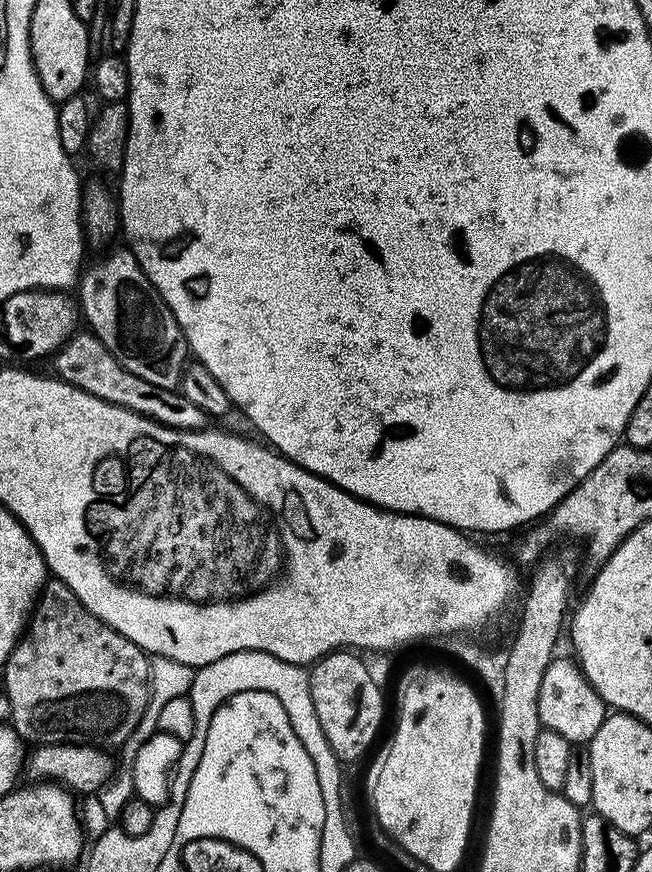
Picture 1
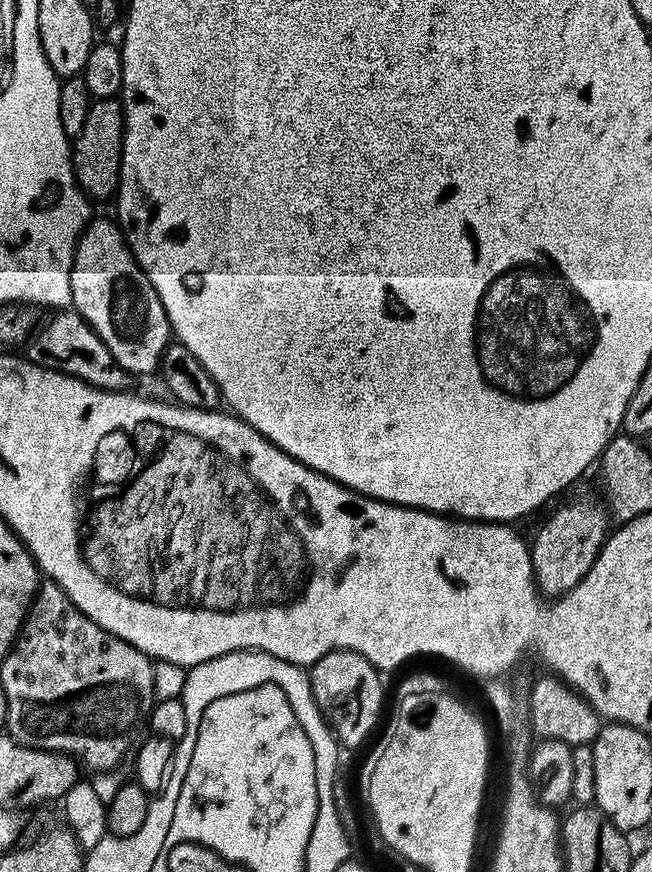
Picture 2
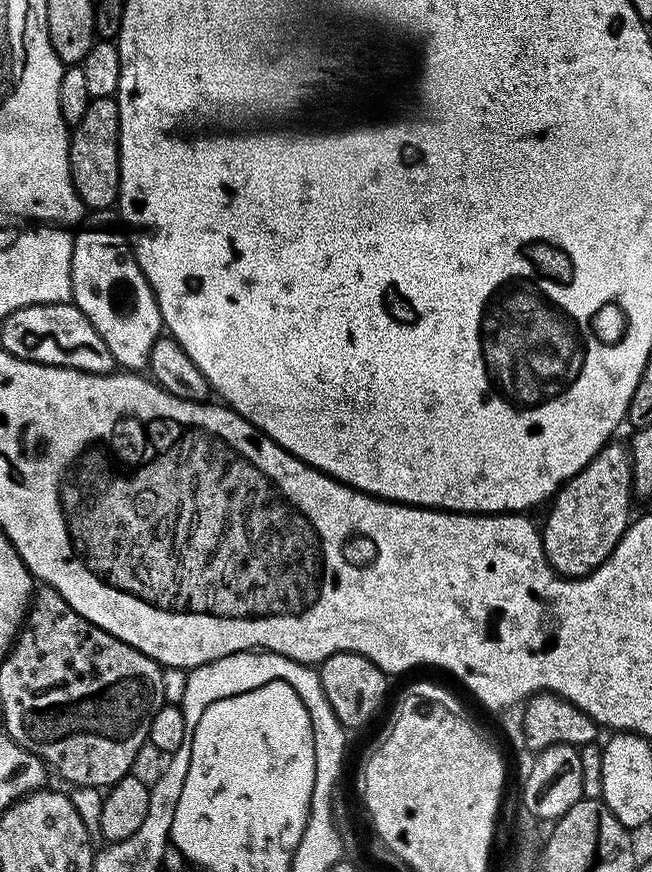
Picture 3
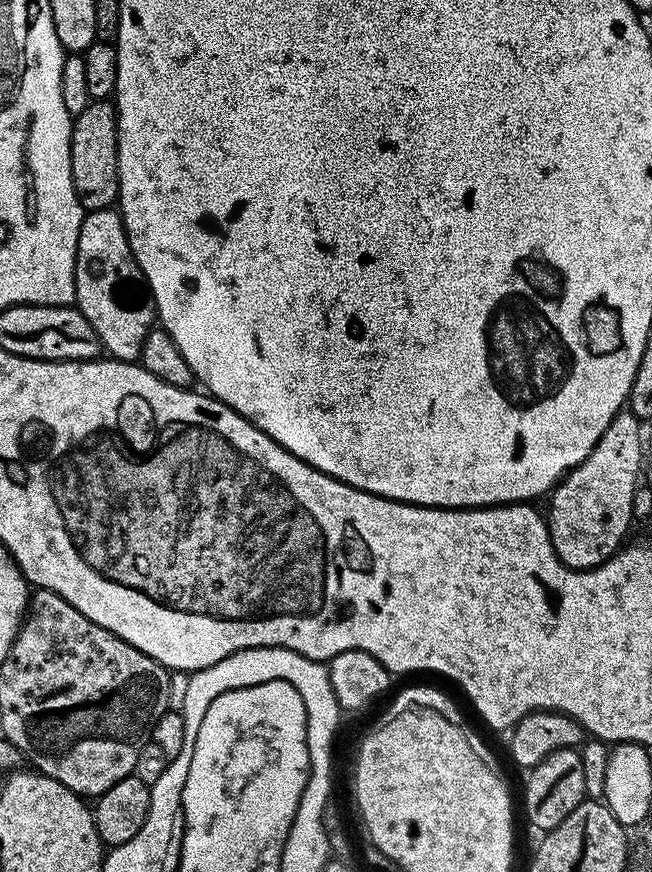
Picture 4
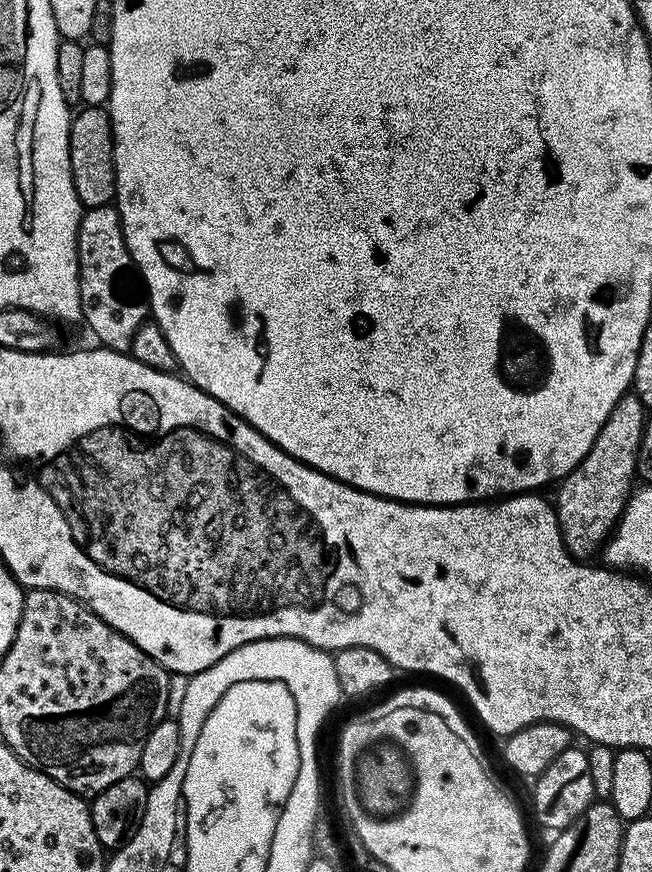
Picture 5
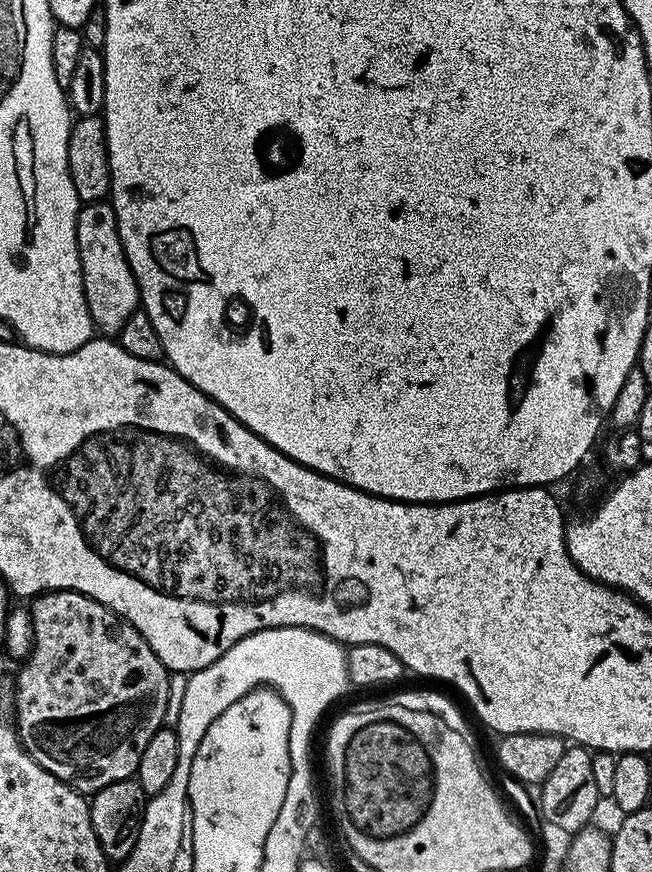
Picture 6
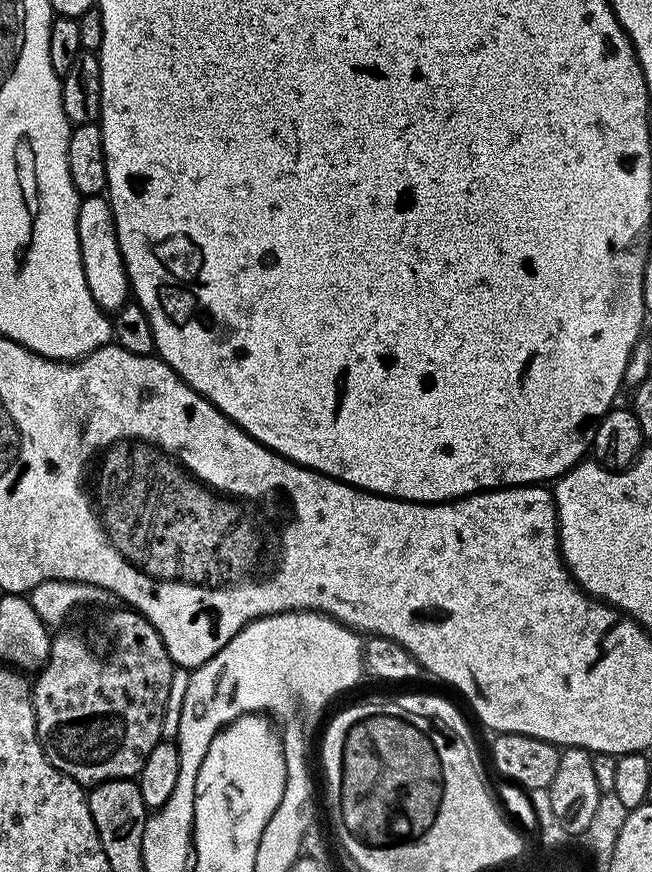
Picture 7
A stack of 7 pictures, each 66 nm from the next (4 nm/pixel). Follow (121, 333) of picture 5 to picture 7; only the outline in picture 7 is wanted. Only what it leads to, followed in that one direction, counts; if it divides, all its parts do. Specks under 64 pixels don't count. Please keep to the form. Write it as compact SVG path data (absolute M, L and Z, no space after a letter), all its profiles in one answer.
M103 195L86 196L81 199L80 209L78 210L78 242L82 254L82 266L86 274L86 286L94 298L94 302L98 302L98 306L106 314L119 312L125 304L129 303L130 285L128 283L128 271L124 268L124 259L116 241L116 227L112 217L112 207Z

